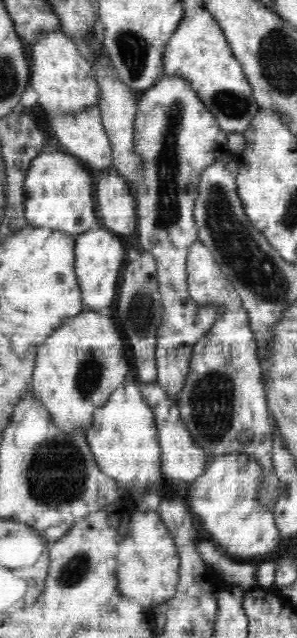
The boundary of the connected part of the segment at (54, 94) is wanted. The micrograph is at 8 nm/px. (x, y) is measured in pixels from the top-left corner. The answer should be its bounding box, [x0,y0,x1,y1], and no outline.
[30,30,100,115]

